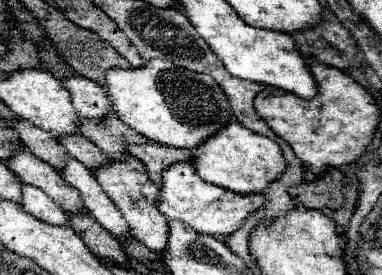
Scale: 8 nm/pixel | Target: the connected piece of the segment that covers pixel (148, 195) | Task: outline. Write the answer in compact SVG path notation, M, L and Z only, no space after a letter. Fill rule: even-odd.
M130 155L130 157L126 157L126 161L114 161L112 165L106 165L102 169L94 171L94 177L98 179L98 183L102 185L106 195L118 205L118 209L122 211L122 217L130 223L134 239L142 241L148 249L152 249L156 253L164 253L170 227L168 227L166 217L162 217L162 213L158 213L158 207L156 207L158 187L150 181L146 167L142 167L142 161L138 161L136 157Z

